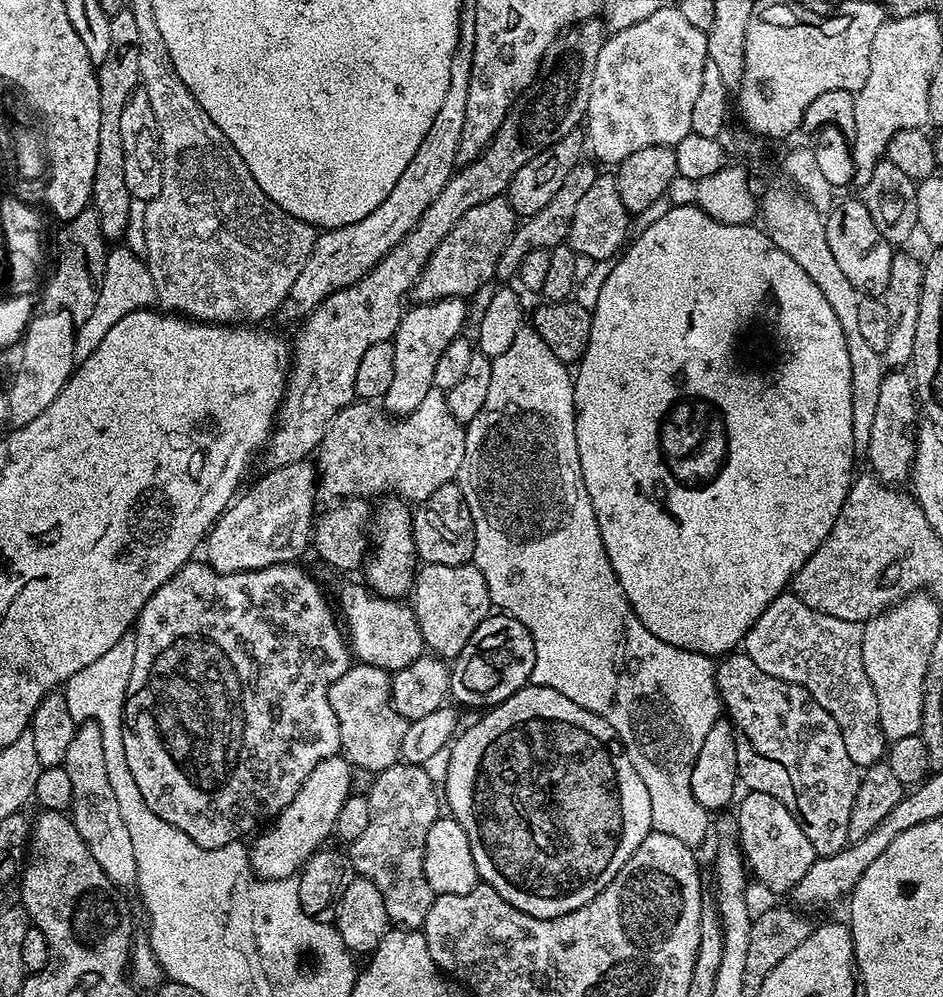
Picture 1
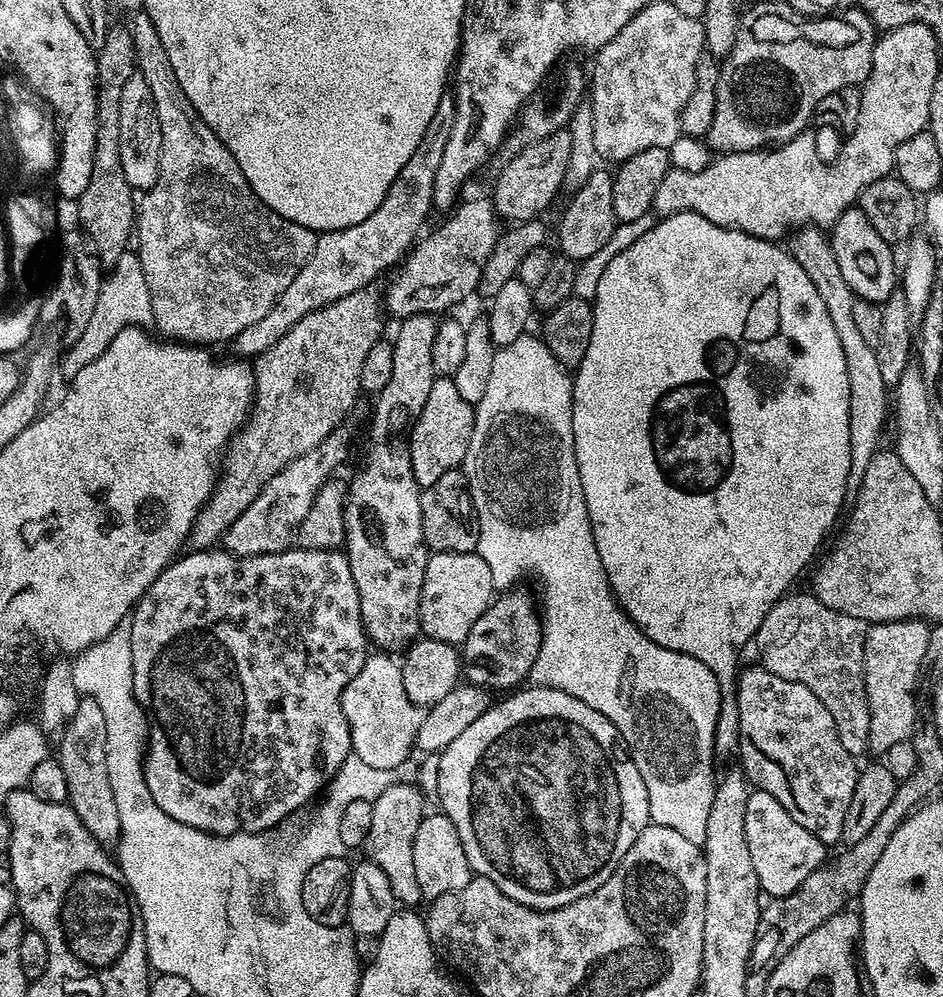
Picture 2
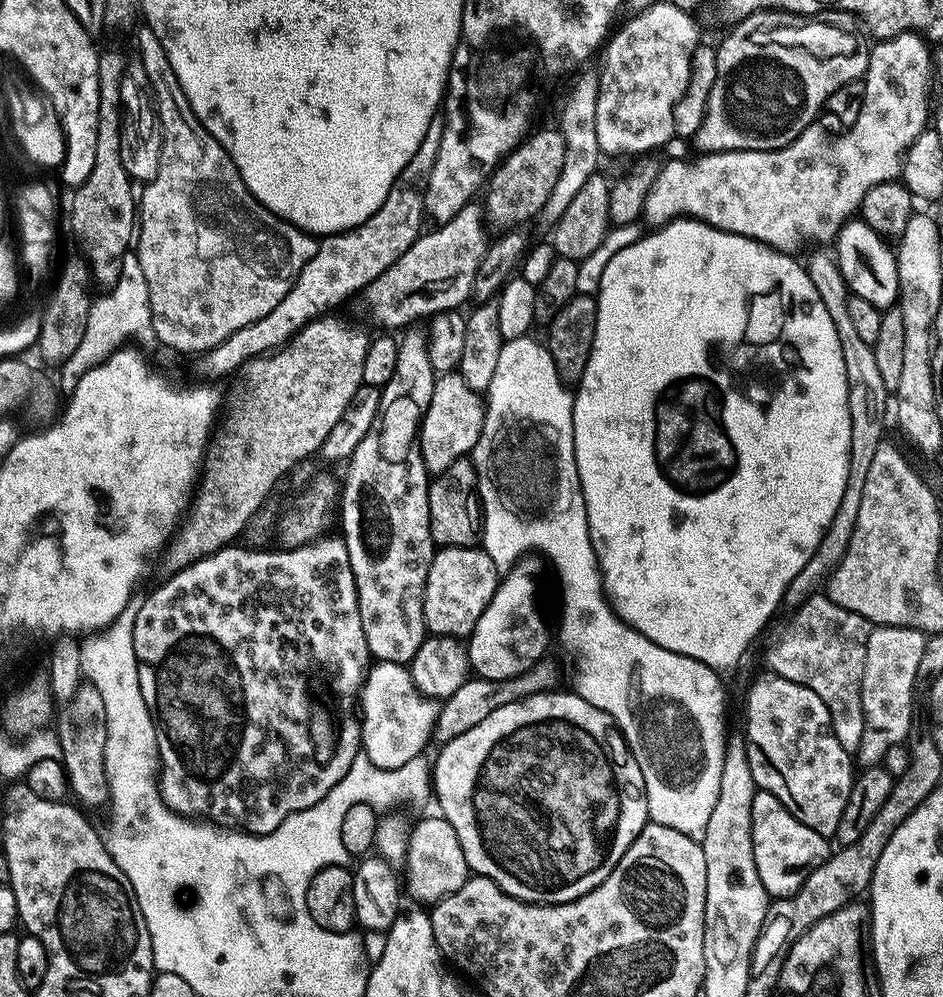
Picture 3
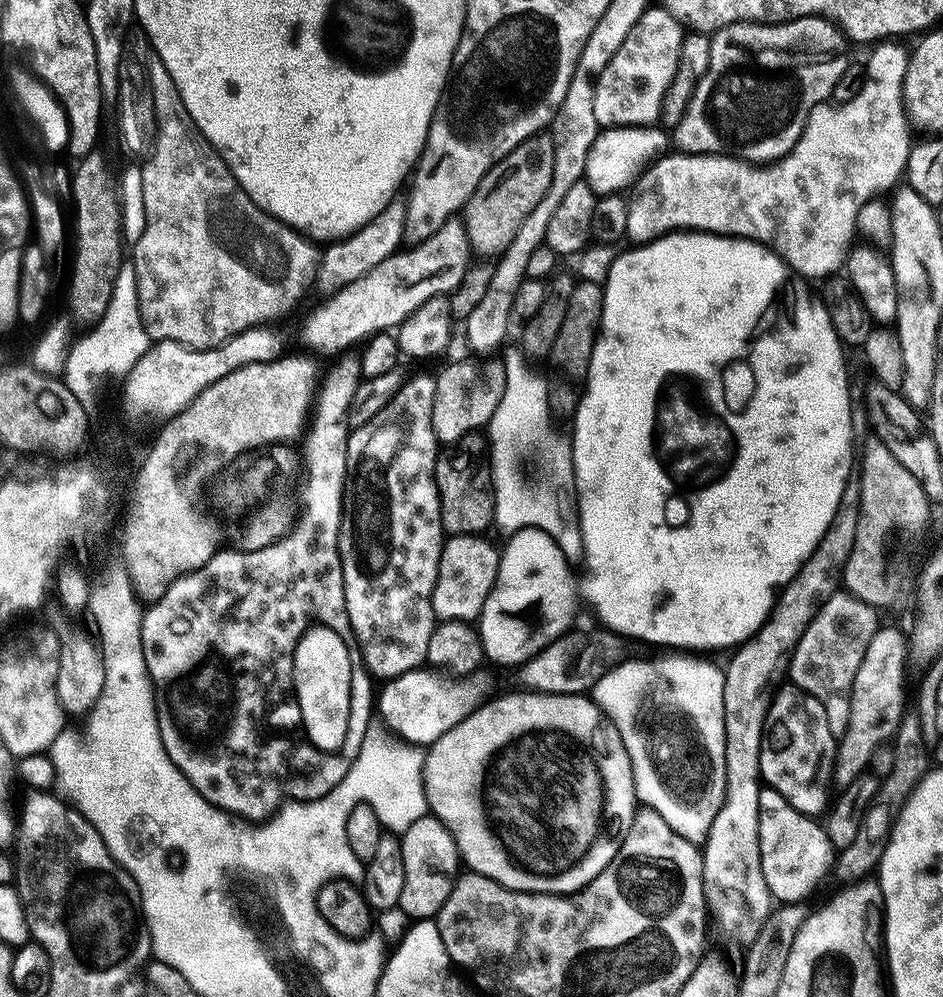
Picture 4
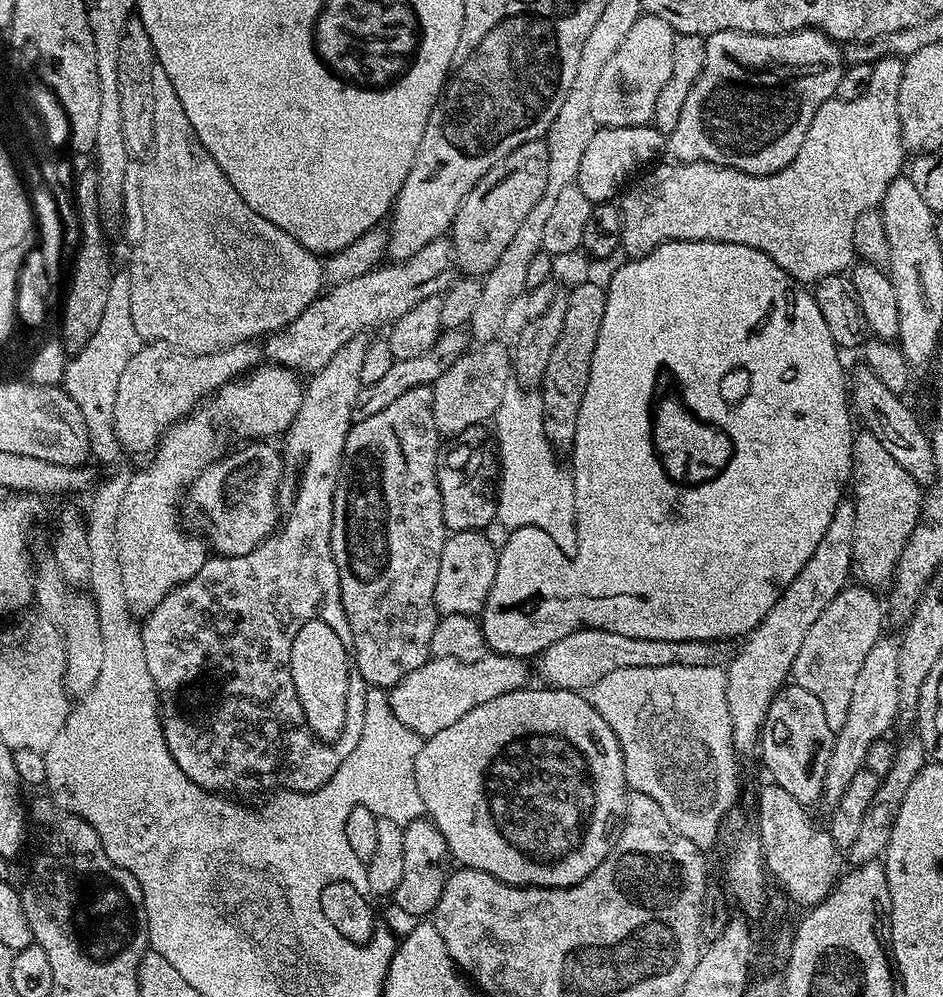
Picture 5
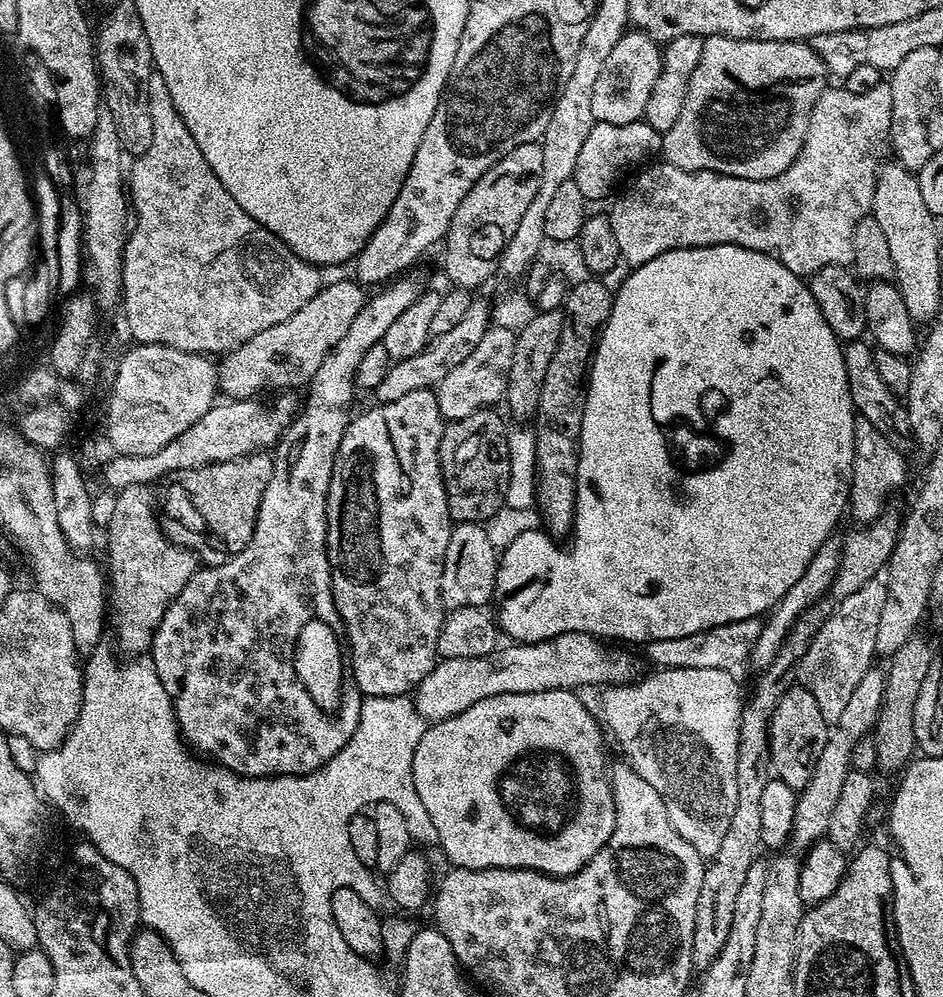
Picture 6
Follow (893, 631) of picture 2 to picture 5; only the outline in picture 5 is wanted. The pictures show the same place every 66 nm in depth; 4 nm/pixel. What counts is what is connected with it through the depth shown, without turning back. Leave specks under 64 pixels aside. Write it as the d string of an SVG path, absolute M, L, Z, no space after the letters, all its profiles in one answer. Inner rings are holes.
M887 638L877 640L875 646L870 650L870 654L866 654L866 662L862 662L862 670L858 670L858 679L854 681L854 690L850 690L850 710L846 713L846 723L840 732L835 733L830 762L826 766L826 778L819 799L821 805L825 804L825 809L834 809L838 806L838 802L842 802L842 794L846 794L846 786L850 786L854 774L861 772L869 763L868 755L871 754L872 747L897 723L899 648L900 645L895 639L893 641L887 640Z

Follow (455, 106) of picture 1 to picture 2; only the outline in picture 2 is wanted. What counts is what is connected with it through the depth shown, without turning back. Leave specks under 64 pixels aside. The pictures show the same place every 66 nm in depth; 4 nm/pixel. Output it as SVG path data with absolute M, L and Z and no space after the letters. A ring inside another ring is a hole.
M445 94L438 102L434 118L430 118L430 126L426 126L426 134L422 134L422 142L418 142L418 150L410 154L410 162L402 166L386 198L382 198L378 210L374 210L370 218L362 218L362 222L342 230L317 235L314 254L310 254L302 270L298 270L298 275L282 293L282 298L270 306L270 314L254 322L254 326L246 326L246 330L236 336L234 347L237 357L255 358L269 352L278 338L282 338L282 334L286 334L286 330L291 330L297 322L302 322L306 314L330 302L338 302L338 298L346 298L346 294L354 294L354 290L369 287L373 283L371 280L378 279L387 268L395 269L403 261L409 249L417 243L421 235L420 227L428 212L433 211L434 178L442 163L442 150L446 150L446 138L450 138L450 126L454 126L455 109L455 99Z

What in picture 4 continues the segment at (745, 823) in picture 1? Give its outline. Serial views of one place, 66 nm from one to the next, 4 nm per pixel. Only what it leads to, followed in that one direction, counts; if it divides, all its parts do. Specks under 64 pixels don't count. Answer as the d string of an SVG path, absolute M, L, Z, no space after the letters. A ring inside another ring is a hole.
M761 787L758 794L758 810L764 808L764 816L758 814L758 838L764 836L762 878L772 891L773 901L781 905L799 904L820 884L824 875L834 868L834 849L828 829L819 819L802 814L778 794L778 790Z

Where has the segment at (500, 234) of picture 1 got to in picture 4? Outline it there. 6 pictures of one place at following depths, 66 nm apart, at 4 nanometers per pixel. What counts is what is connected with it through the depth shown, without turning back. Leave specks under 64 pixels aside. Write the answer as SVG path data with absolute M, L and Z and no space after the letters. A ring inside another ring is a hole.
M463 219L447 220L421 244L397 250L390 258L378 262L374 270L362 274L358 282L350 282L350 286L325 299L324 305L304 322L305 342L320 352L340 352L351 344L367 341L377 332L399 329L407 316L412 316L435 296L447 297L455 292L473 256Z

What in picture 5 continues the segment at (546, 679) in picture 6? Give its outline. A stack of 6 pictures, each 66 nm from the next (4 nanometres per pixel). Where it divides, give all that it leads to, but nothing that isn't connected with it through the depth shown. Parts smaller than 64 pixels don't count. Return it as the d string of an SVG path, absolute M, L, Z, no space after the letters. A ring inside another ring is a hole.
M489 651L478 662L463 664L454 658L429 658L422 667L406 674L390 692L390 707L393 714L412 732L421 738L438 734L446 726L454 726L458 718L470 714L474 706L490 702L502 694L510 694L525 687L528 680L527 659L518 656L503 656Z

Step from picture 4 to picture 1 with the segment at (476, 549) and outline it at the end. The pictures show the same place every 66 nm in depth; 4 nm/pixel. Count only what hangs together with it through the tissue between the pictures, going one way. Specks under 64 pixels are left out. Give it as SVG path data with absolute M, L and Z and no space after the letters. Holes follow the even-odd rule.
M421 563L410 593L410 607L416 615L418 630L422 630L425 649L451 662L462 646L470 642L470 634L474 634L480 623L488 619L494 605L486 578L482 578L482 570L478 570L475 563L458 566Z

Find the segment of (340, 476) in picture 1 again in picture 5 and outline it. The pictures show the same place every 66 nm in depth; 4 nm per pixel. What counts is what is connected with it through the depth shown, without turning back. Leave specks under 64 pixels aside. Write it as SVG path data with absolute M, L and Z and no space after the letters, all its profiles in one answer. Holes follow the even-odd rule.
M497 338L473 347L431 385L437 432L445 437L457 436L462 430L491 421L495 417L502 398L510 387L511 380L508 379L513 379L514 376L509 345L504 345L502 341L503 339Z

